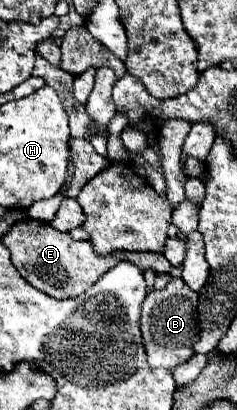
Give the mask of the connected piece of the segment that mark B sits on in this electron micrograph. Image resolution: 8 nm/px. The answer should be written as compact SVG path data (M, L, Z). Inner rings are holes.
M173 277L161 291L155 289L149 291L141 309L141 327L143 327L143 345L151 367L165 367L173 371L175 367L187 363L195 355L191 345L195 345L201 337L197 303L199 293L193 291L181 277Z

